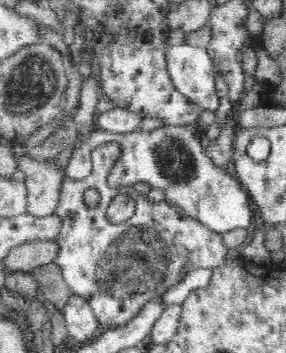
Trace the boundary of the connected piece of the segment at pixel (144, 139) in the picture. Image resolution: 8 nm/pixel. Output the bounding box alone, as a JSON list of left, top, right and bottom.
[63,124,253,235]

